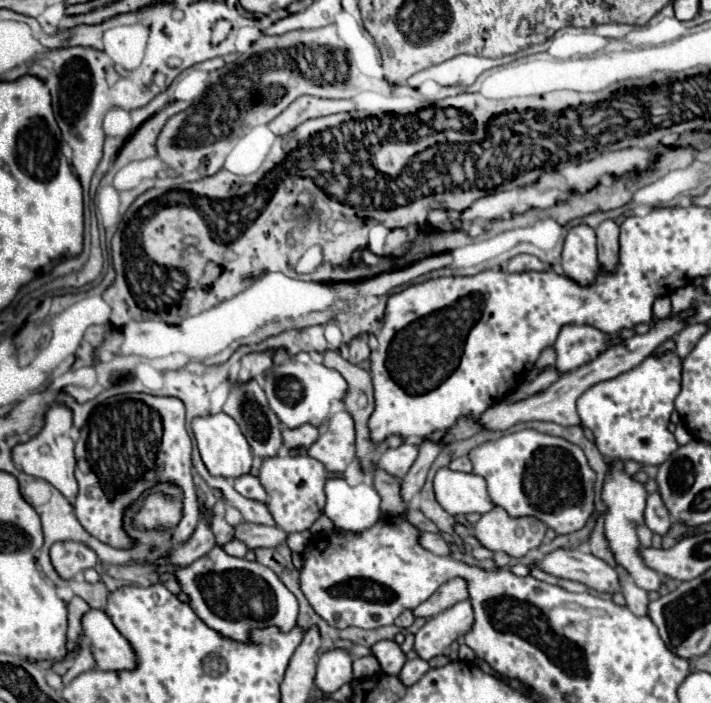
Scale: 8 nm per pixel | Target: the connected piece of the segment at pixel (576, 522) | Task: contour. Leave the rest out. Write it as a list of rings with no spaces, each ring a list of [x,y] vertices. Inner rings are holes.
[[[520,430],[514,434],[504,434],[494,442],[486,442],[470,452],[470,462],[474,474],[482,476],[488,484],[490,500],[504,508],[512,518],[534,516],[542,520],[554,534],[570,534],[586,526],[588,518],[594,514],[594,482],[596,472],[588,466],[584,450],[564,438],[548,436],[536,430]]]

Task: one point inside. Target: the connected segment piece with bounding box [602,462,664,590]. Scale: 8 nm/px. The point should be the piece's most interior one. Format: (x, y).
(625, 498)

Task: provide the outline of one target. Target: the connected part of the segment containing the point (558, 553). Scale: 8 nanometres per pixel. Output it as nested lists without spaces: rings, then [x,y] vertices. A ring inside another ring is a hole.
[[[556,548],[538,560],[538,568],[564,580],[576,580],[598,592],[620,590],[618,572],[584,550]]]

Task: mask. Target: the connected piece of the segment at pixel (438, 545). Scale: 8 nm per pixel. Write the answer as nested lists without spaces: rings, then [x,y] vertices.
[[[422,532],[420,538],[418,538],[420,546],[424,546],[426,550],[434,552],[434,554],[440,554],[440,556],[446,556],[450,552],[450,544],[442,538],[442,534],[432,534],[432,532]]]

